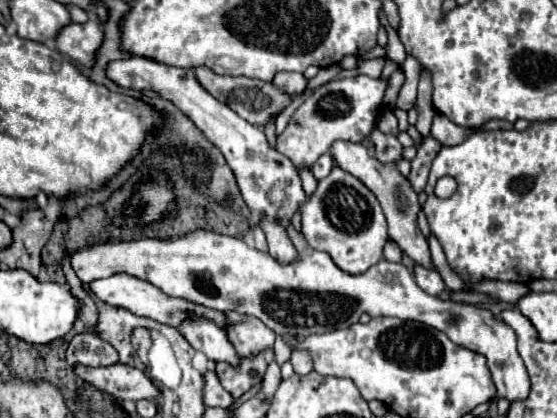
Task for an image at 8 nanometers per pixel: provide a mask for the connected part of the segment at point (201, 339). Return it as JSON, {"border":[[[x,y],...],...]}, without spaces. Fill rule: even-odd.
{"border":[[[187,316],[177,326],[177,330],[181,332],[181,336],[185,336],[185,340],[195,350],[201,350],[209,360],[227,362],[231,366],[239,364],[239,356],[233,344],[229,344],[225,332],[217,324],[213,324],[213,320],[199,318],[199,316]]]}

